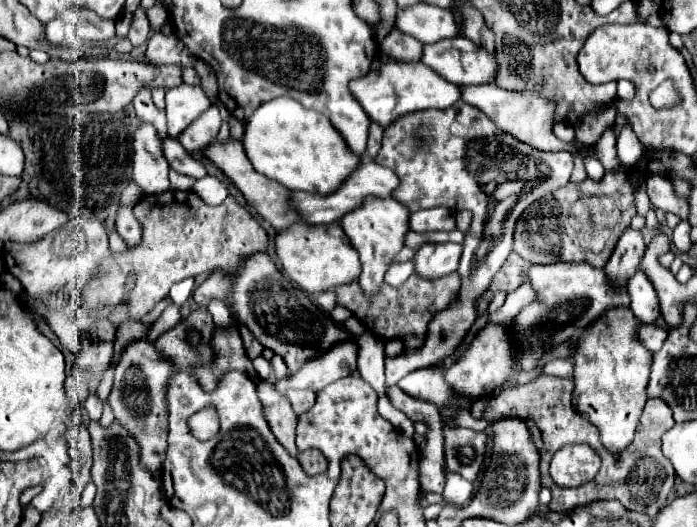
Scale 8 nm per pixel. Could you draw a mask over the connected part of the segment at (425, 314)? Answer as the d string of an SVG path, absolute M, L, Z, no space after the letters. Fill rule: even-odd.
M412 273L402 285L393 288L386 283L382 283L380 291L366 297L362 295L364 291L360 289L358 281L352 281L348 285L336 287L336 303L352 311L374 335L392 339L392 337L402 337L406 347L420 347L426 335L426 325L432 319L432 315L440 309L444 309L454 297L456 291L460 289L460 277L458 273L450 273L438 279L424 279L416 273ZM389 306L389 309L388 309Z

